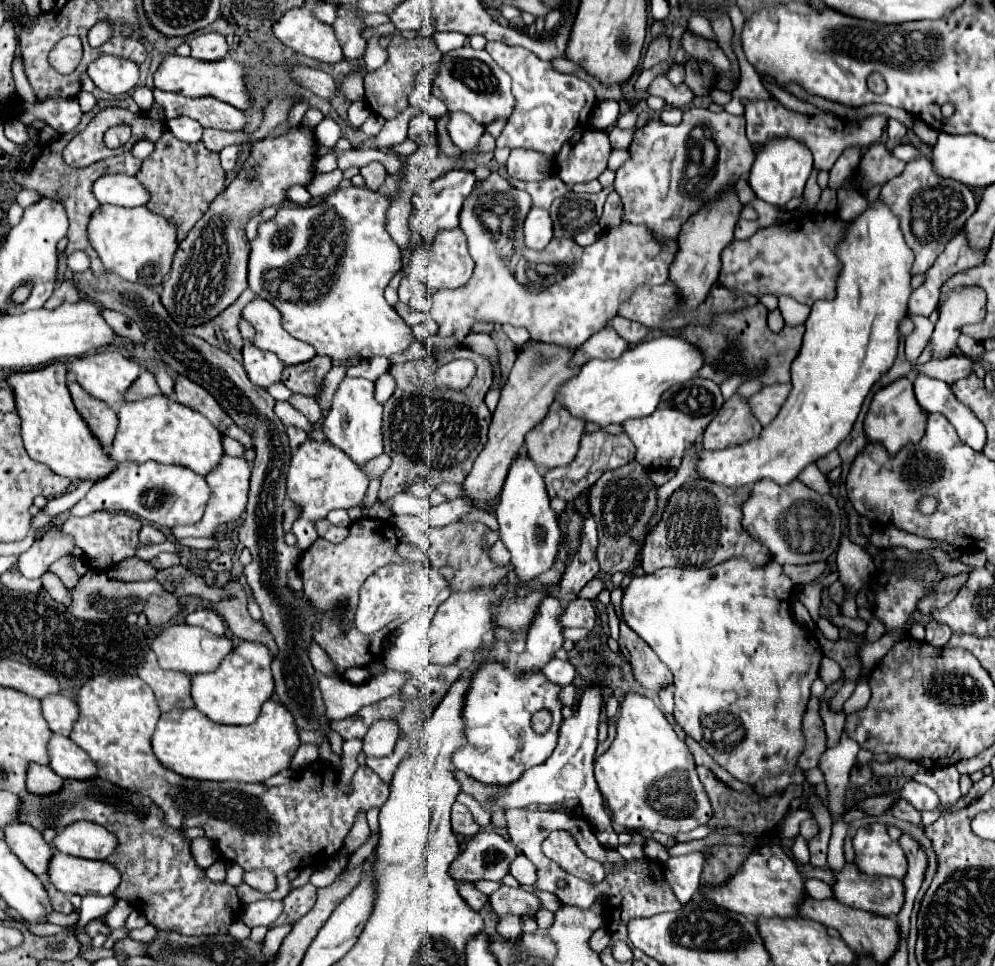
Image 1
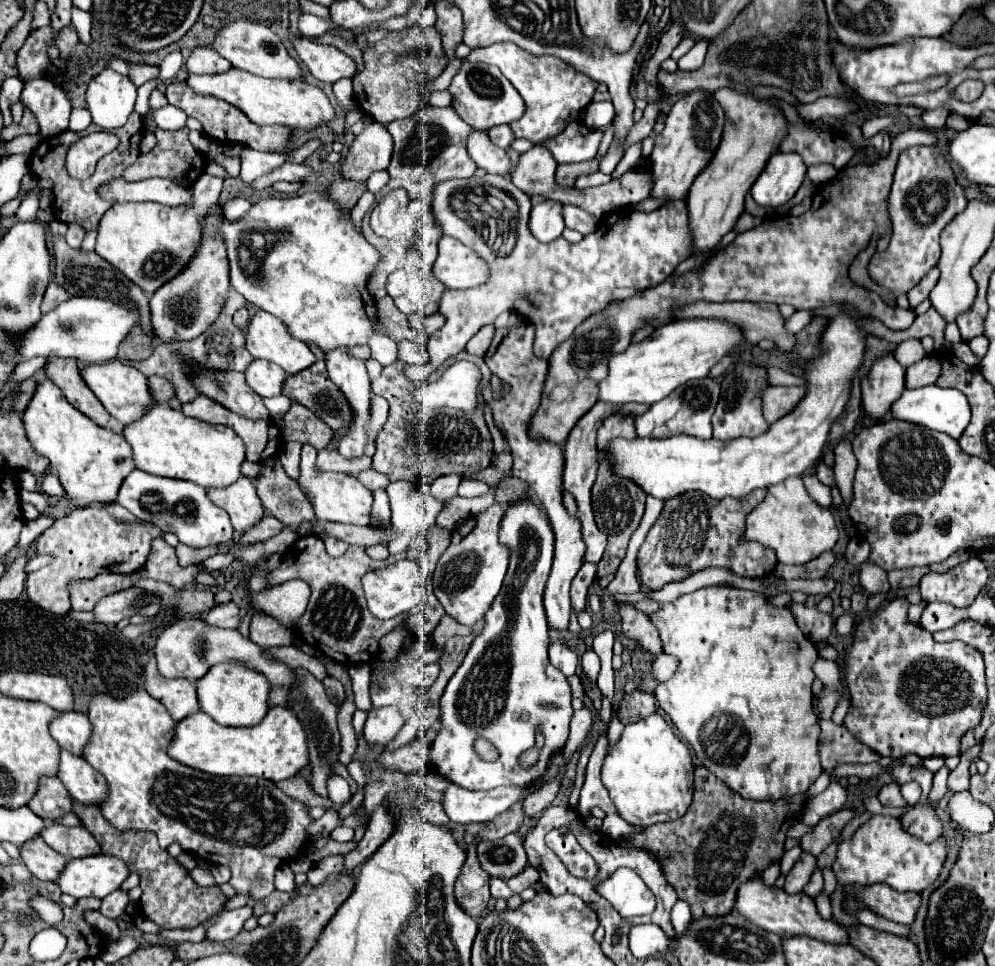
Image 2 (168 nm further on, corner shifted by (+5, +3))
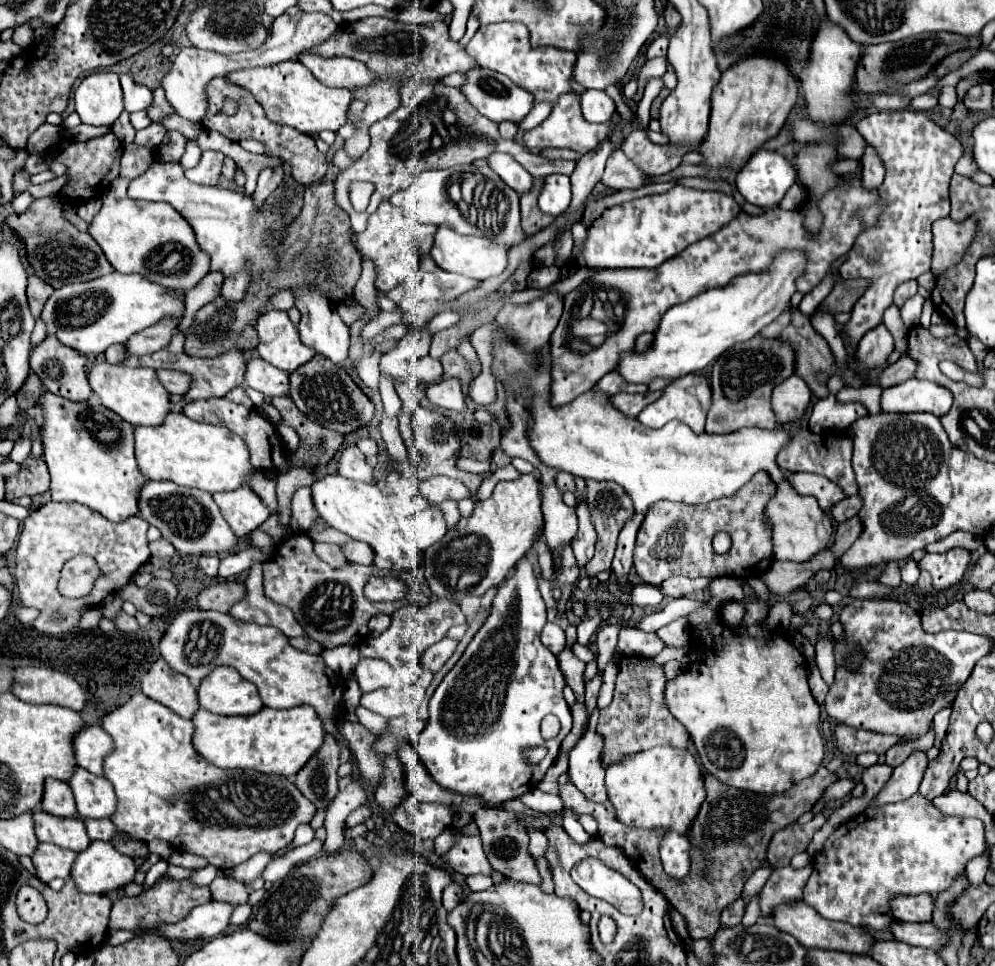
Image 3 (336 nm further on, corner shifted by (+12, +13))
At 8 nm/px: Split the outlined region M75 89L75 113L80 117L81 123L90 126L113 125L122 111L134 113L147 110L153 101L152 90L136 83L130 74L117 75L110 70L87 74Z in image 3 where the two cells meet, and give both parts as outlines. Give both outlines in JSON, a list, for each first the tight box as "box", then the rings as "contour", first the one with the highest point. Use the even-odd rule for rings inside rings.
[{"box":[74,71,125,126],"contour":[[[95,71],[87,74],[74,91],[75,113],[90,126],[113,125],[125,111],[122,86],[117,73]]]},{"box":[119,74,153,113],"contour":[[[130,74],[119,75],[122,86],[124,109],[128,113],[147,110],[153,101],[152,90],[132,80]]]}]

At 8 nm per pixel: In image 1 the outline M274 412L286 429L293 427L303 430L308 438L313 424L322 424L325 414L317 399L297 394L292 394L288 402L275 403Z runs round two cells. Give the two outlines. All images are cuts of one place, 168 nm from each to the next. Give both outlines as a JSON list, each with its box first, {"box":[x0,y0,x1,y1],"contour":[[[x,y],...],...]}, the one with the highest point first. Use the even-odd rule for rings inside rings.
[{"box":[289,394,325,425],"contour":[[[292,394],[289,404],[298,412],[301,412],[312,425],[322,424],[325,410],[320,407],[317,399],[309,399],[308,396]]]},{"box":[274,402,313,438],"contour":[[[289,402],[275,403],[274,412],[286,429],[288,427],[298,428],[303,430],[308,438],[310,437],[310,432],[313,429],[312,423],[306,419],[306,416],[292,407]]]}]

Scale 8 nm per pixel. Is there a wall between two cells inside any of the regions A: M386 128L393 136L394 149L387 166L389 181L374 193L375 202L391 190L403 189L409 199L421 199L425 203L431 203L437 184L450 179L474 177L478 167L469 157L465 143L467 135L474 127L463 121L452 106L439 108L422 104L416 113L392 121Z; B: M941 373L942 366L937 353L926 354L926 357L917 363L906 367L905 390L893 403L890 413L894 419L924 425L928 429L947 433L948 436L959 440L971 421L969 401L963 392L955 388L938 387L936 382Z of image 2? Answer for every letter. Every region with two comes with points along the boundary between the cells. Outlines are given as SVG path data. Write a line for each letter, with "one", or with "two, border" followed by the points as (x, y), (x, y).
A: one
B: two, border (935, 384), (920, 386), (905, 388)

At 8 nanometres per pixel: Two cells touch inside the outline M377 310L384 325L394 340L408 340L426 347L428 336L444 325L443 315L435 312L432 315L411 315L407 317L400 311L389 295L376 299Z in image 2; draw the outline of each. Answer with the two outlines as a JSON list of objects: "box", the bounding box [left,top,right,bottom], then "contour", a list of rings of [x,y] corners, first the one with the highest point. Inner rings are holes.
[{"box":[376,295,428,347],"contour":[[[389,295],[376,299],[376,304],[379,315],[394,340],[414,341],[420,346],[426,347],[428,342],[426,333],[411,328],[407,315],[396,307]]]},{"box":[408,312,444,336],"contour":[[[435,312],[432,315],[411,315],[408,317],[409,325],[415,331],[426,333],[427,336],[440,329],[444,325],[443,315]]]}]

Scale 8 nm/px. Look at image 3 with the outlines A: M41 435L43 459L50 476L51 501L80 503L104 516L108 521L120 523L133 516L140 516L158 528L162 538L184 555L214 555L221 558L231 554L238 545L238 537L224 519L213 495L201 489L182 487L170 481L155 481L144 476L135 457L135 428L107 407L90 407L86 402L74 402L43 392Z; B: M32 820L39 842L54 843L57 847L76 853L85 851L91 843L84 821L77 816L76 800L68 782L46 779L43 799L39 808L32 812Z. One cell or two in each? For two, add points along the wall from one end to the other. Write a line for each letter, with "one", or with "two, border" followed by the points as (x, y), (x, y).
A: two, border (149, 480), (138, 490), (139, 515)
B: two, border (39, 808), (57, 816), (76, 816)

